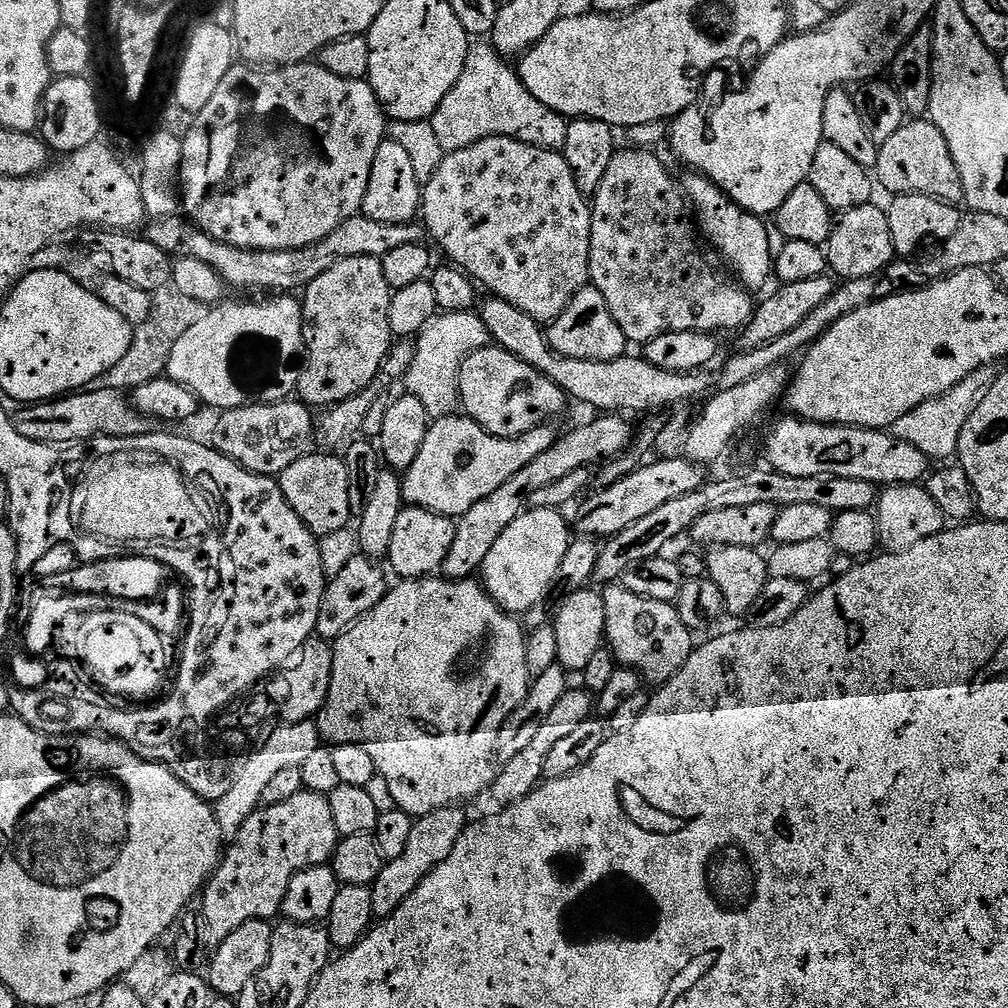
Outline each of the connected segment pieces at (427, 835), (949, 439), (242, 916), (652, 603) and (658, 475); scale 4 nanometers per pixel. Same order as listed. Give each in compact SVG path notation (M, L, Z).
M453 806L434 810L430 814L419 817L410 830L410 842L406 842L406 850L398 854L398 858L387 861L378 878L371 884L372 897L378 902L381 913L387 914L395 910L446 858L450 858L450 850L458 846L458 838L462 838L464 829L470 823L470 817L463 812L463 807Z
M991 367L979 368L946 394L922 402L917 408L898 418L894 426L895 436L910 442L910 446L918 446L918 450L922 450L922 454L926 454L933 461L944 462L955 457L958 453L958 442L962 438L962 426L966 426L970 414L976 409L976 403L988 391L988 386L994 379L992 371Z
M305 790L294 794L294 798L286 798L286 802L257 808L254 814L250 814L250 818L246 818L238 834L231 837L220 865L216 867L216 873L204 885L202 919L212 949L215 950L222 942L226 942L226 938L230 938L230 934L234 934L234 930L238 930L238 926L246 922L271 921L272 916L279 917L286 898L286 886L290 886L290 878L294 878L294 874L298 874L303 868L315 864L328 864L332 855L336 853L337 843L334 810L330 808L327 796L319 796L316 792Z
M616 582L607 585L602 595L606 606L604 634L617 661L625 668L633 668L645 681L674 679L694 651L693 629L682 622L675 603L642 598Z
M688 457L666 458L654 464L639 465L612 485L601 489L594 496L589 495L582 506L574 528L586 538L611 538L636 521L641 521L647 514L652 514L666 502L682 494L692 493L703 485L708 478L707 469Z

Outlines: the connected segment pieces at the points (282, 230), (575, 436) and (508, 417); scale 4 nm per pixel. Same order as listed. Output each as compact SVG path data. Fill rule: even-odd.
M236 62L230 70L226 70L226 78L222 78L218 90L214 90L214 98L210 98L210 102L206 102L206 106L202 106L202 110L191 117L192 125L189 126L188 133L183 133L184 149L178 177L178 184L182 189L183 211L188 211L187 219L207 236L235 248L249 248L252 252L281 252L322 242L322 238L326 238L330 230L363 209L370 170L374 166L374 154L378 154L378 146L386 138L386 113L380 107L380 99L374 94L367 79L344 78L323 68L319 62L299 62L283 66L247 63Z
M600 414L597 417L597 420L592 420L565 436L564 433L557 435L550 450L538 454L538 458L534 458L530 466L522 466L522 470L518 470L514 478L502 482L502 486L498 486L494 494L486 494L482 502L474 502L474 506L470 506L470 510L466 510L466 514L455 521L454 542L450 546L450 554L446 554L442 569L447 579L472 578L483 569L486 554L490 554L494 542L502 538L502 530L506 530L506 526L510 526L514 518L525 512L533 492L550 486L550 482L558 482L558 478L566 478L566 474L574 474L574 470L603 465L629 451L628 443L633 443L634 431L632 432L631 426L624 421L627 419L620 414Z
M489 346L482 350L474 350L466 362L462 362L460 371L460 402L463 411L477 420L492 436L501 436L509 440L511 436L526 434L526 430L534 430L539 424L549 423L564 408L566 394L554 381L536 368L522 362L514 354L499 346Z

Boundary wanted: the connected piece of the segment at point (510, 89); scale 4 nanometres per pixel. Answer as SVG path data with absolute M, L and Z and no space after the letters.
M469 43L462 74L458 82L454 82L450 94L442 98L430 121L445 153L457 152L491 136L510 136L539 148L563 149L568 120L538 102L520 81L519 71L508 64L511 63L491 43Z

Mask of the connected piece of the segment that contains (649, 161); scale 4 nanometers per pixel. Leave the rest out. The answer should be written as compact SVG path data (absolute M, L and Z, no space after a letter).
M624 148L613 151L610 166L606 166L606 174L598 186L598 190L591 197L592 206L592 233L590 234L590 266L588 279L591 287L598 289L604 298L613 318L622 326L624 337L633 345L643 346L649 340L658 338L667 332L732 332L743 330L748 325L754 311L753 293L745 288L739 280L733 278L726 271L726 265L719 252L708 243L702 235L694 209L689 201L687 191L668 173L668 168L652 152L644 148Z

